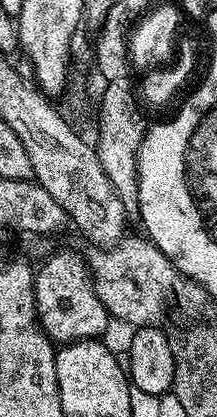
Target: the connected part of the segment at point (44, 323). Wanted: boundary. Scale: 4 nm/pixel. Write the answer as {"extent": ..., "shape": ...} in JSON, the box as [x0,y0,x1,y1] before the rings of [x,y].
{"extent":[35,252,110,346],"shape":[[[56,252],[41,268],[35,269],[36,274],[36,317],[40,320],[42,330],[57,345],[63,346],[73,340],[95,340],[103,337],[110,325],[110,317],[106,306],[102,306],[102,298],[98,298],[96,288],[92,284],[92,270],[87,259],[76,252]]]}

